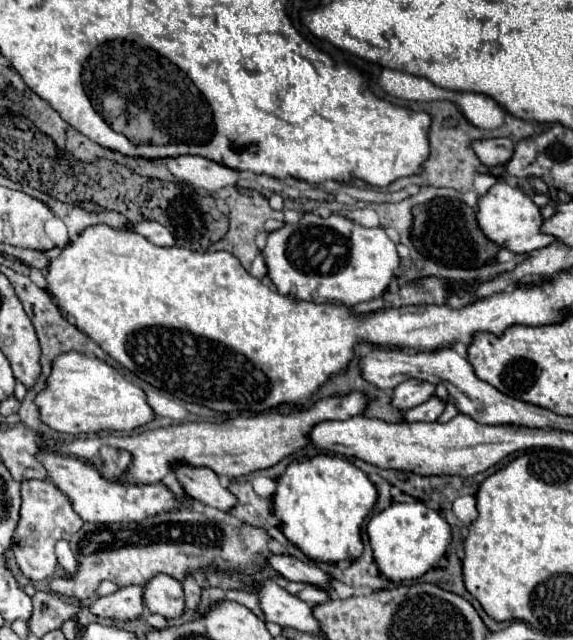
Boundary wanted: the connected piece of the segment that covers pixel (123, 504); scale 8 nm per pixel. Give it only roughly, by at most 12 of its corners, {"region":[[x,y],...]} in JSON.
{"region":[[39,453],[51,483],[89,523],[179,507],[159,483],[103,479],[91,463]]}

